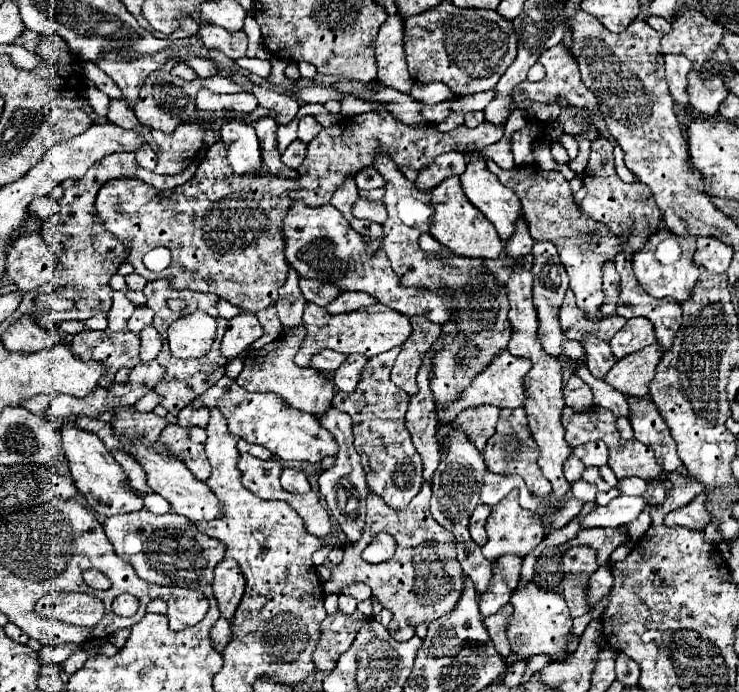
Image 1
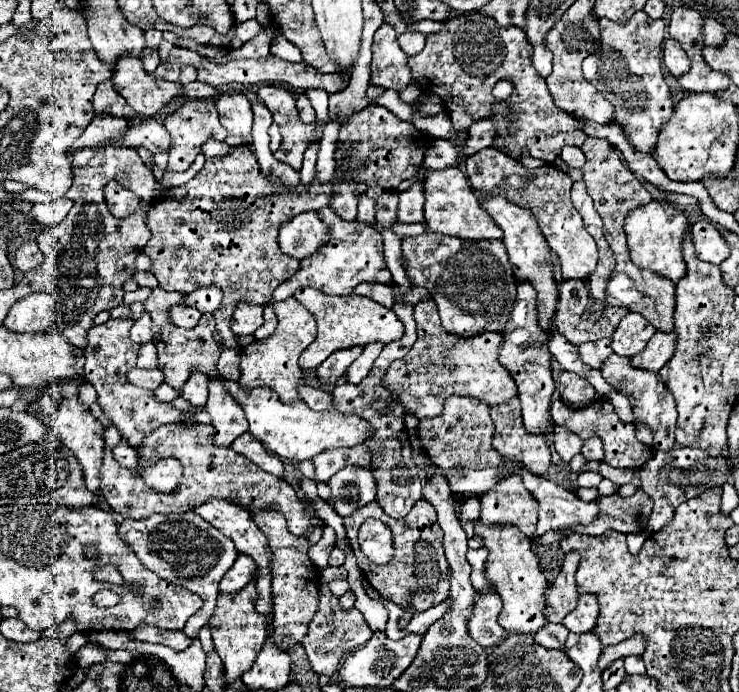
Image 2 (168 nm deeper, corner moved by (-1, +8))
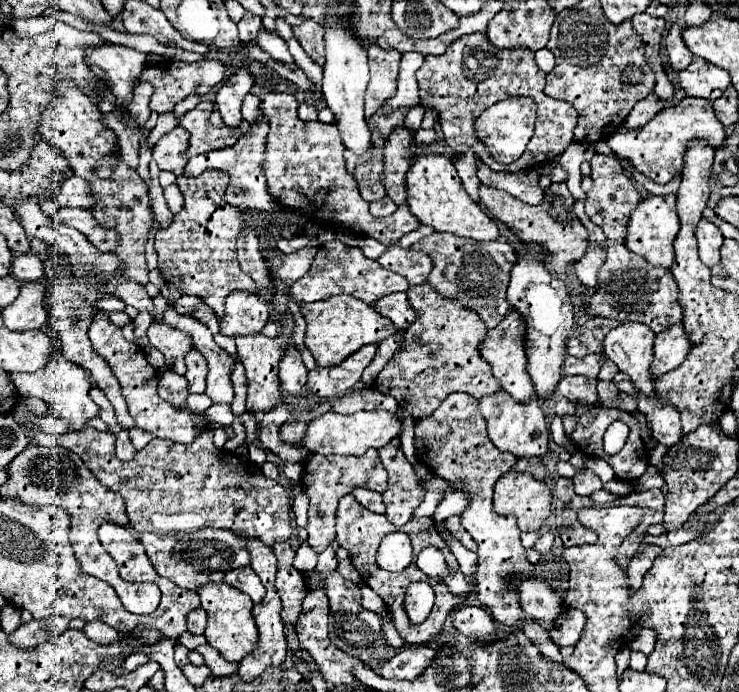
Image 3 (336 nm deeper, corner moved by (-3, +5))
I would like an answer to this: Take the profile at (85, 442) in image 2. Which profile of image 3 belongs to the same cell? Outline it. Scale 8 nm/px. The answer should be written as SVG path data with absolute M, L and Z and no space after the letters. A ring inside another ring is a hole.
M59 348L51 354L49 364L43 366L41 370L33 372L33 374L11 374L9 378L11 378L11 382L17 388L17 392L23 398L27 398L27 396L43 398L45 404L49 406L49 410L53 410L55 414L59 414L61 418L65 418L73 426L73 430L81 430L83 426L87 426L85 422L89 418L95 418L99 414L99 408L89 398L89 390L91 390L91 378L89 378L89 374L81 366L75 366L73 362L65 360L63 352Z

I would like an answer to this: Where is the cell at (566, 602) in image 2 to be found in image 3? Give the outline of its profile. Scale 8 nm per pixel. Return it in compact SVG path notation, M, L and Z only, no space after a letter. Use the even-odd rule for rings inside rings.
M533 578L519 584L519 604L529 618L539 622L553 622L565 608L561 592L553 592Z

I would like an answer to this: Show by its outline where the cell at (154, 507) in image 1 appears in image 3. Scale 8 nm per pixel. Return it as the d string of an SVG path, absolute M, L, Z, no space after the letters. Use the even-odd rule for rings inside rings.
M121 430L117 434L117 456L121 460L131 460L135 456L135 446L131 444L131 438L129 438L129 432L127 430Z

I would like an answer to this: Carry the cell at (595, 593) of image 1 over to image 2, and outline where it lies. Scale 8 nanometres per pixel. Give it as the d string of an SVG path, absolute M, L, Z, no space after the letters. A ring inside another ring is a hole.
M583 593L579 597L577 607L569 613L569 617L565 617L565 627L573 633L585 633L591 631L597 623L597 615L599 615L599 601L597 595L593 593Z

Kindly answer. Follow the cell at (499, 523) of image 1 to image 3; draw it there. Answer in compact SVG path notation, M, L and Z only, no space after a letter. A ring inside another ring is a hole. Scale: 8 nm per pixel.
M509 470L495 482L493 510L497 514L515 514L517 520L519 520L521 532L539 530L543 526L545 518L551 514L551 488L545 482L535 480L529 472Z

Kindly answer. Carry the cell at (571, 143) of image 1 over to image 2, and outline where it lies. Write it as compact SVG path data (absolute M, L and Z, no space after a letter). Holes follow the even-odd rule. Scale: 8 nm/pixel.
M471 11L447 17L443 29L427 37L425 49L409 57L409 67L417 83L425 83L431 93L445 101L455 131L463 131L471 127L473 121L493 115L497 119L495 149L515 159L519 159L521 153L529 153L535 159L553 163L565 145L581 147L587 135L579 129L573 115L555 107L545 79L541 79L531 65L531 55L533 47L521 27L501 27L493 17ZM499 79L515 83L515 93L509 101L495 105L491 89Z

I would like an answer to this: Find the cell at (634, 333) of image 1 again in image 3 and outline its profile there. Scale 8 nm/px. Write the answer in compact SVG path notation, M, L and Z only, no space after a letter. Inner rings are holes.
M625 322L613 328L603 340L603 354L625 372L639 392L651 398L653 390L653 338L655 334L639 322Z

